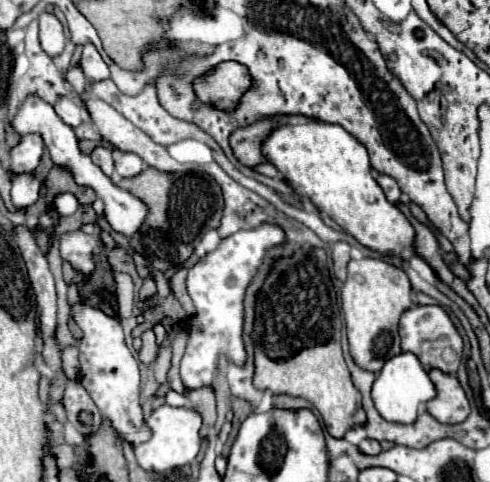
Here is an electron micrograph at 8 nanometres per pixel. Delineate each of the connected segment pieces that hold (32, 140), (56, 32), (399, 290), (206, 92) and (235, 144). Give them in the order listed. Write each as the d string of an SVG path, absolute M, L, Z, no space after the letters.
M38 134L22 136L20 144L10 150L10 170L12 172L34 172L40 162L44 142Z
M44 12L40 14L38 22L40 22L40 44L44 52L50 56L58 56L66 46L66 36L62 32L60 20L54 14Z
M382 258L350 260L348 278L342 288L342 310L346 318L346 332L350 354L360 368L378 372L386 360L400 354L398 320L404 310L412 306L412 286L406 272Z
M224 62L206 78L194 82L194 90L202 102L212 102L216 108L234 108L242 92L250 86L246 68L238 62Z
M272 118L258 120L258 122L254 122L252 126L246 126L246 128L236 128L230 136L230 146L236 154L236 158L244 166L250 166L250 168L268 162L264 152L262 152L262 144L274 128L278 128L278 122L272 120Z

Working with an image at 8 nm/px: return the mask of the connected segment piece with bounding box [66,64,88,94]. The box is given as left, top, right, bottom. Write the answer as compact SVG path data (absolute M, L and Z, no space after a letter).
M76 64L74 68L70 68L70 70L66 72L66 80L74 86L74 90L76 90L78 94L82 94L82 92L88 88L88 84L86 84L86 78L84 78L84 74L82 74L80 64Z

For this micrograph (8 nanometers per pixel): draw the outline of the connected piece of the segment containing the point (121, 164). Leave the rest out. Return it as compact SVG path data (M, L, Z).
M122 152L116 156L116 172L124 178L132 178L136 174L140 174L144 170L144 162L140 156L130 154L130 152Z

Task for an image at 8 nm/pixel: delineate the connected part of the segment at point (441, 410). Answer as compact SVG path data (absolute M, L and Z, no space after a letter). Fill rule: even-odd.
M434 368L428 372L430 380L436 386L436 398L426 404L428 412L442 424L458 424L468 418L470 414L470 402L458 382L456 376L444 374L442 370Z

